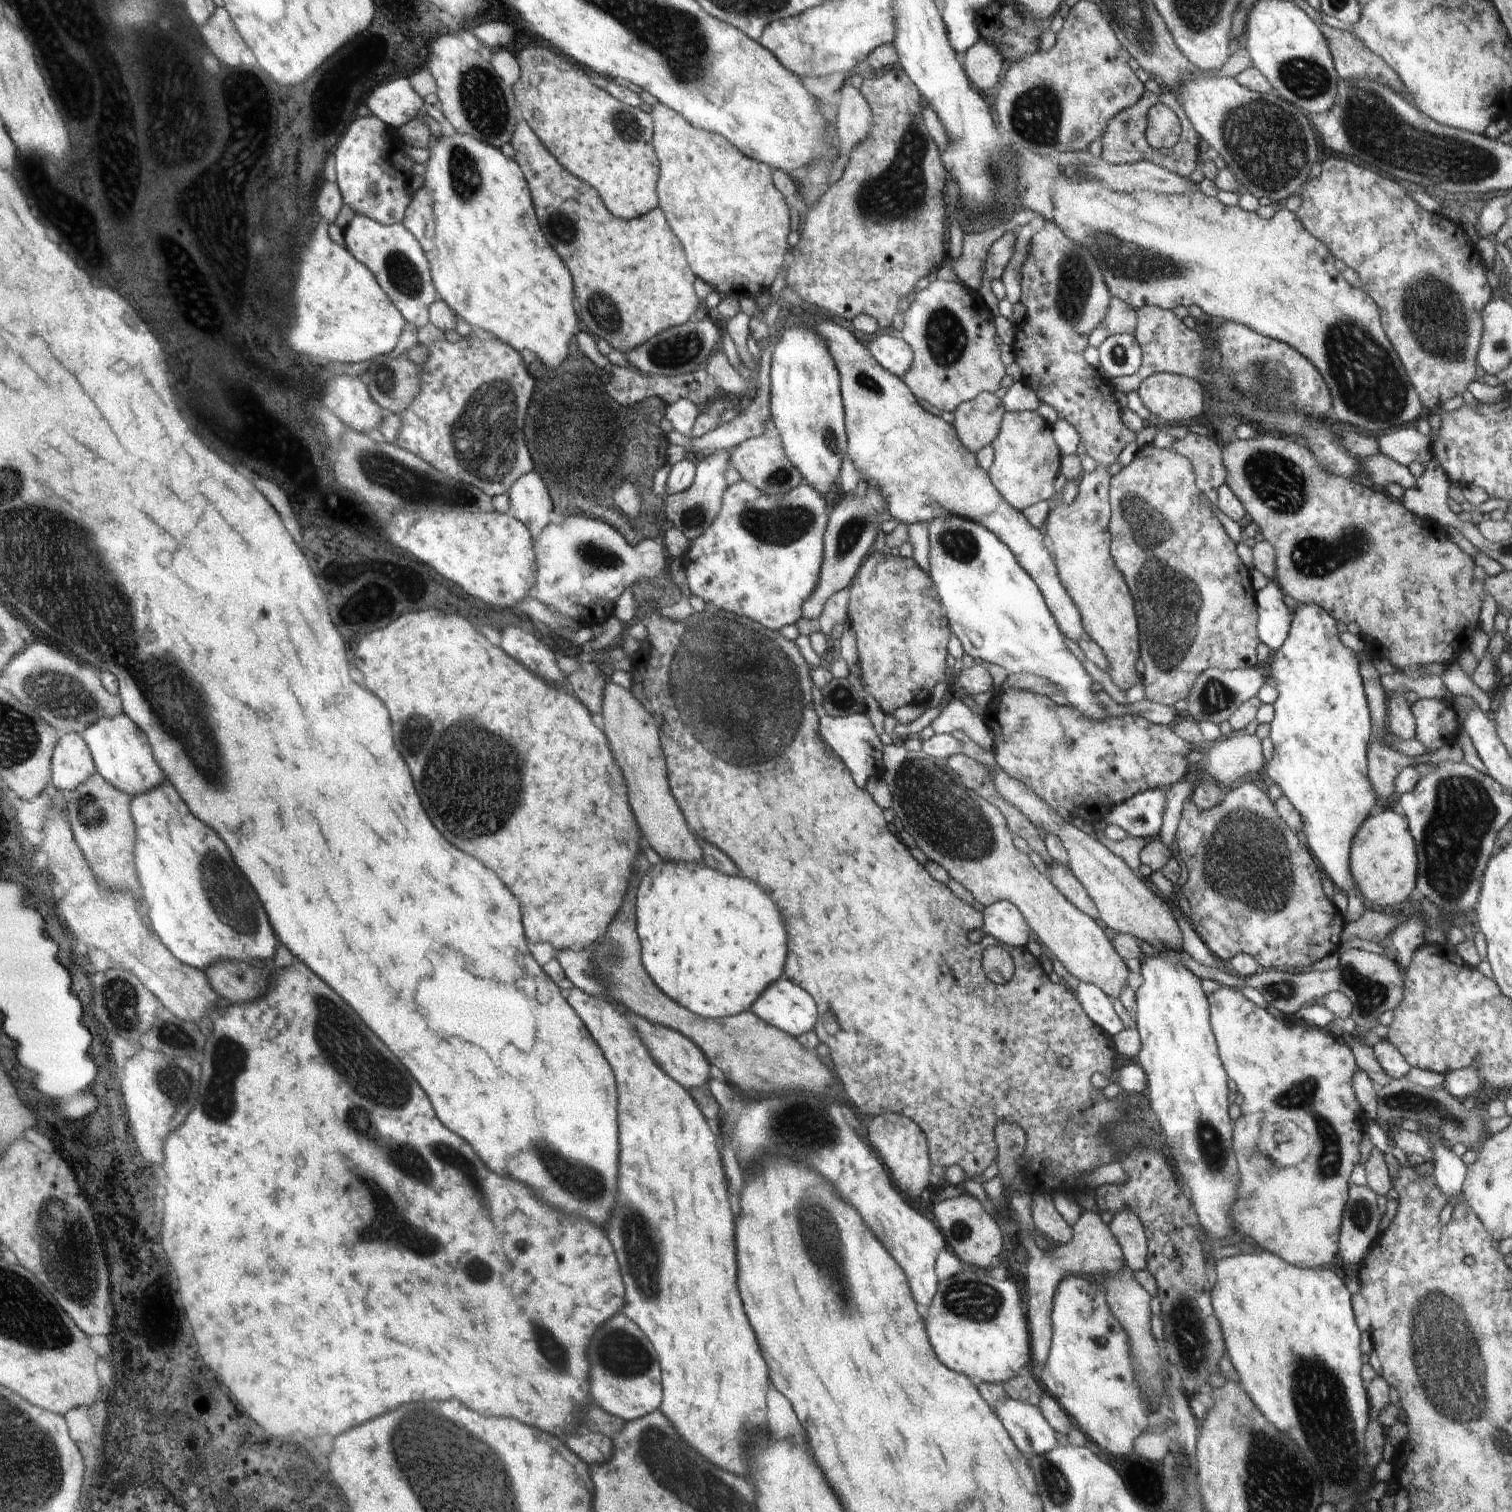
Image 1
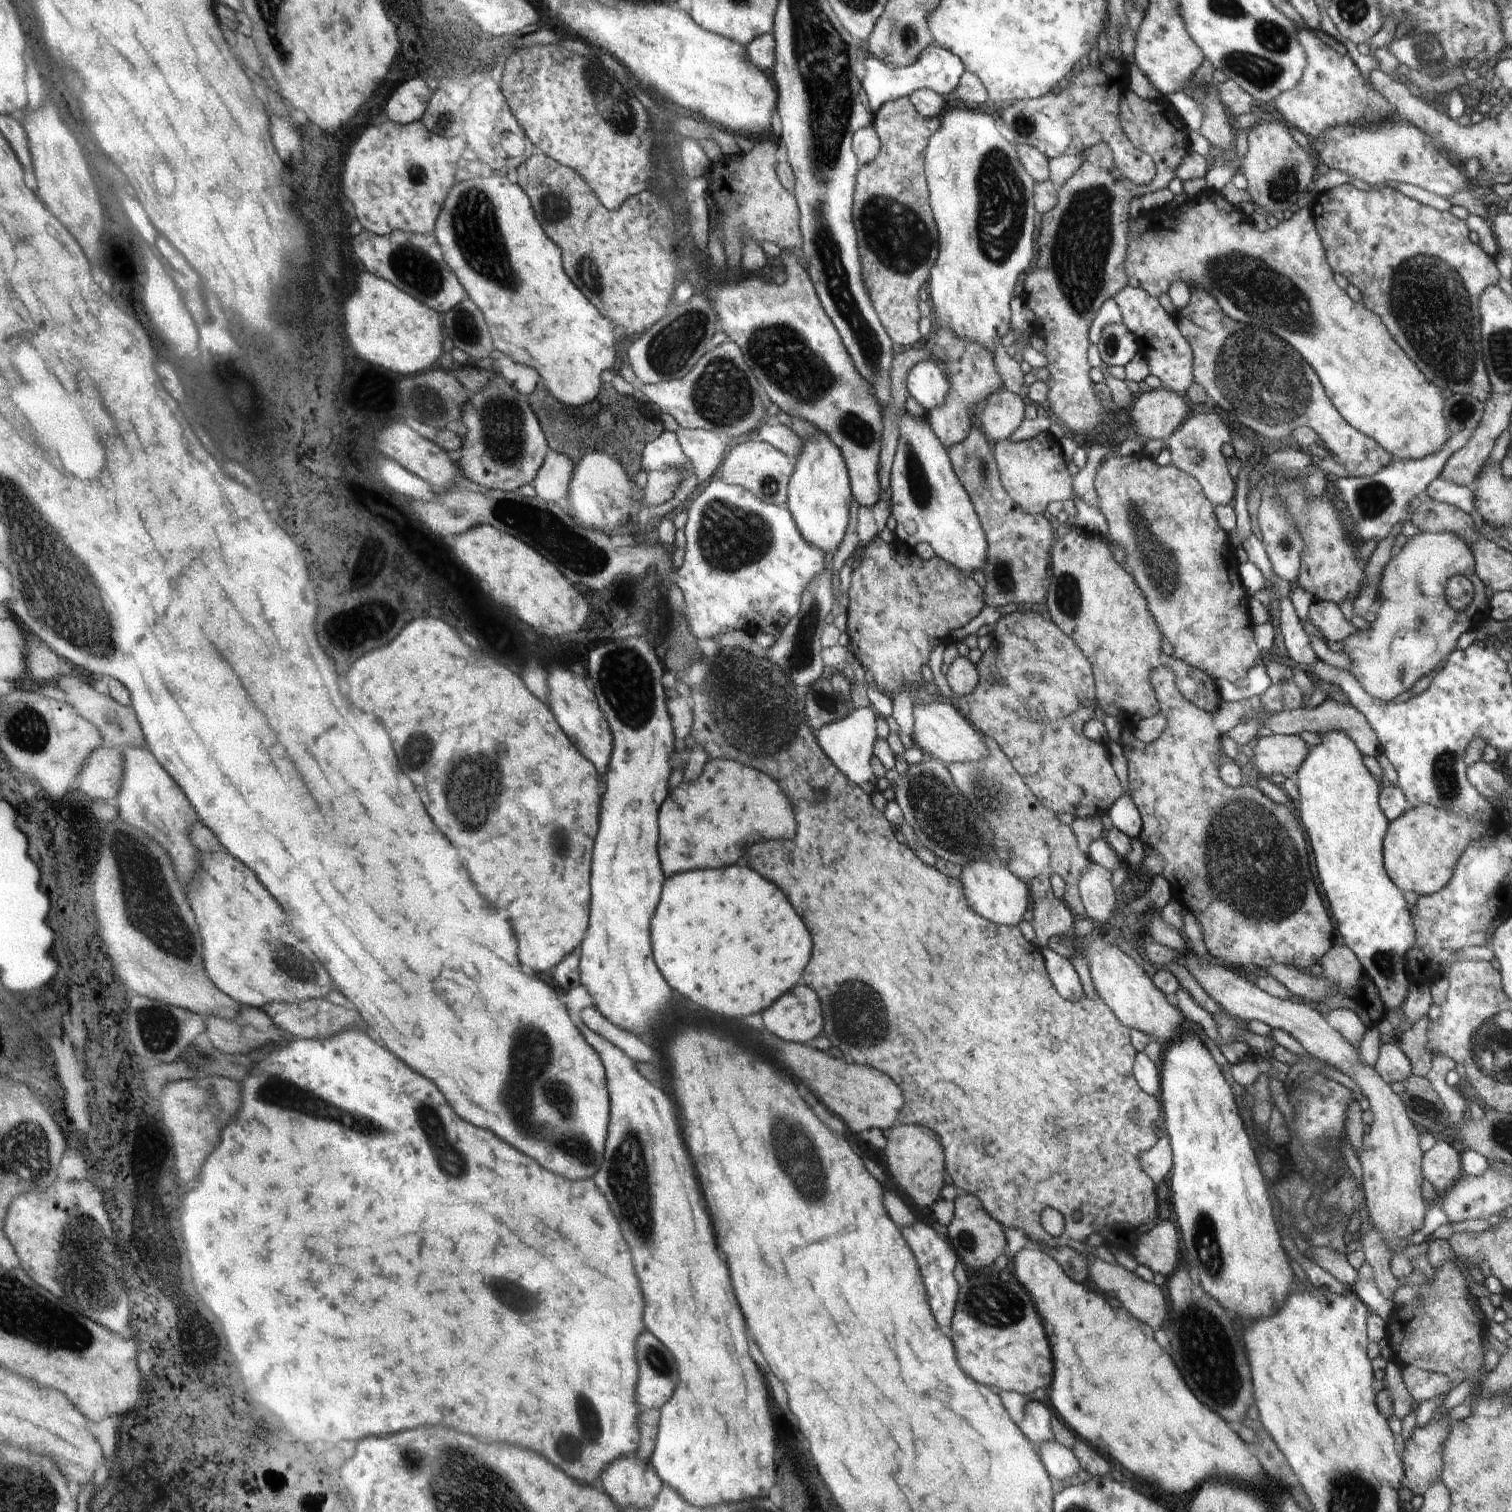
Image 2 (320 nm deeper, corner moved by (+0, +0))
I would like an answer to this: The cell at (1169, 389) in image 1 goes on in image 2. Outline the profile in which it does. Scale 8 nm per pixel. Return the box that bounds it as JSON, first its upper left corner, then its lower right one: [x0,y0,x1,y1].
[1129,387,1189,443]

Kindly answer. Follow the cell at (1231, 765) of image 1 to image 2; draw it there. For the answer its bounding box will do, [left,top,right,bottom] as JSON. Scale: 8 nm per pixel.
[1252,735,1309,781]

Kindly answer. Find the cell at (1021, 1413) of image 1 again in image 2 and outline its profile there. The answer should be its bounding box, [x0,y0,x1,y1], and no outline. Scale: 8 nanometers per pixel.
[1038,1440,1081,1485]

